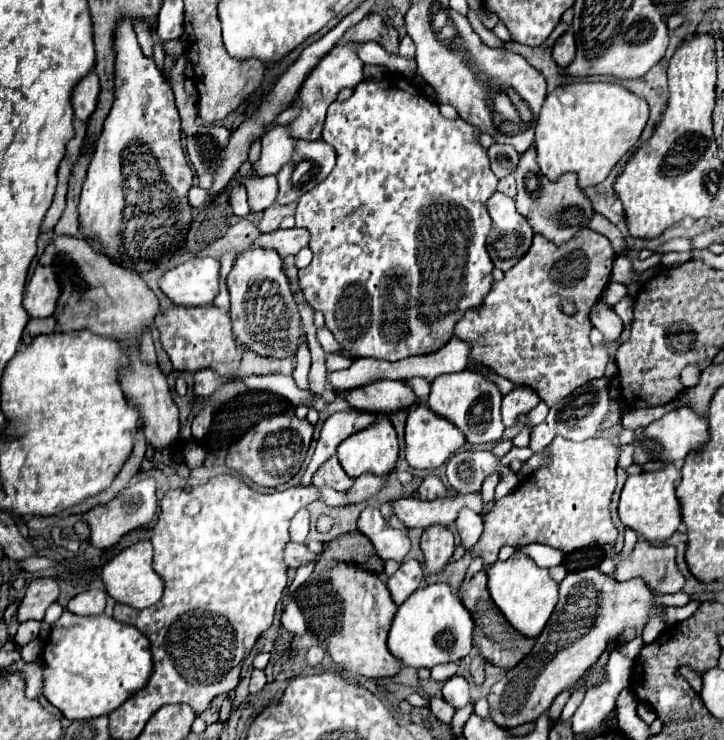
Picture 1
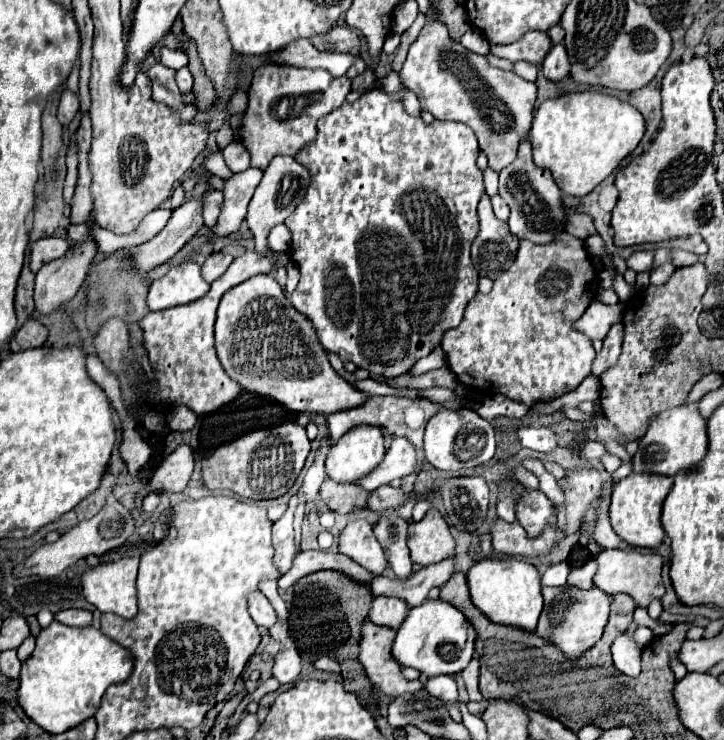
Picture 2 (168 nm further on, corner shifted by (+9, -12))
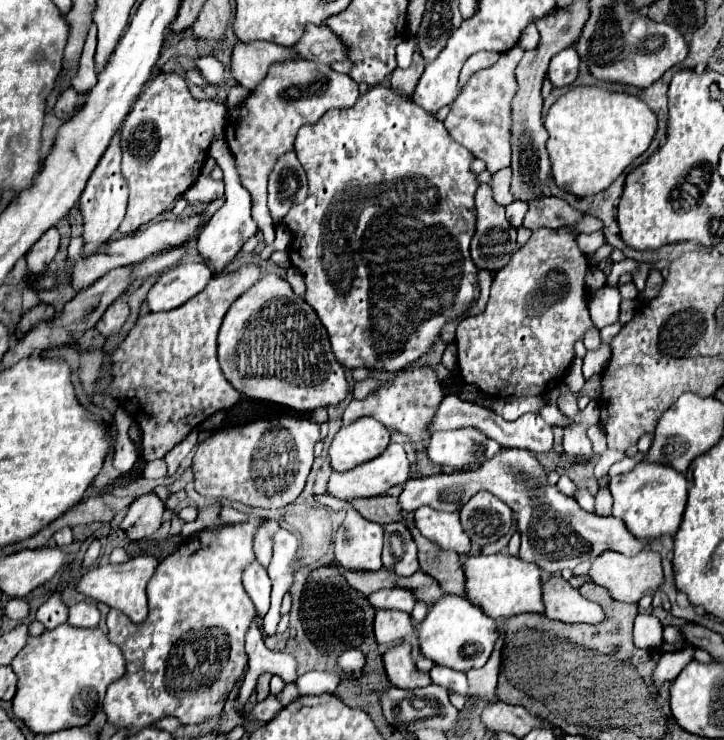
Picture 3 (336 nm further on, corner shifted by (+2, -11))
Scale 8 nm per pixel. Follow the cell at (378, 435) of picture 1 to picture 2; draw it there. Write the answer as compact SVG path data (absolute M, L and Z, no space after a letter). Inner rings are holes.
M357 426L331 444L325 460L327 476L335 482L357 482L373 472L385 456L383 432L373 426Z

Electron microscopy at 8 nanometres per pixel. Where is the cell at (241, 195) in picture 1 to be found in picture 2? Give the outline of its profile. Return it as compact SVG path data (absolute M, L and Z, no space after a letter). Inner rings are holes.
M213 190L209 192L209 196L205 198L205 206L203 206L203 218L205 218L205 226L217 224L219 220L219 212L223 206L223 192L221 190Z

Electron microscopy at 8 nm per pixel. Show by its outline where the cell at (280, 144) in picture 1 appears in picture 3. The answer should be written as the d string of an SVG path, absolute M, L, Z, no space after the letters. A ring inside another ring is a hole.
M212 139L212 147L210 147L210 157L218 163L218 167L224 171L224 183L226 183L226 203L222 205L222 209L218 209L212 219L206 223L206 227L200 231L198 235L198 243L196 243L196 249L198 249L198 255L202 257L202 261L208 265L208 269L218 275L222 273L232 261L234 257L238 255L238 251L242 249L244 241L250 239L252 235L258 233L258 225L256 221L252 219L252 213L250 213L250 195L248 191L242 187L240 183L240 177L238 177L238 171L234 167L234 157L232 153L220 145L220 139Z

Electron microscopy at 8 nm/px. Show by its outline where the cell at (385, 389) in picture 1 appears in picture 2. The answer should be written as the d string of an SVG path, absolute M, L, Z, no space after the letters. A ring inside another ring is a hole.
M271 274L253 276L223 294L215 322L215 348L225 372L233 380L237 380L245 390L275 398L293 412L319 412L323 416L329 416L335 412L359 408L361 404L367 402L367 394L363 394L353 384L343 380L331 368L311 322L299 312L295 312L295 308L283 296L281 286Z

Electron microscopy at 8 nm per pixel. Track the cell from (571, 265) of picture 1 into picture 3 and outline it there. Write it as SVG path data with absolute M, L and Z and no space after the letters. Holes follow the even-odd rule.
M564 227L534 231L528 243L512 255L508 267L500 269L494 275L490 299L484 313L468 317L458 325L456 343L458 369L462 379L492 397L544 395L546 389L550 391L560 385L562 377L574 361L574 343L582 339L592 325L584 285L586 271L586 257L578 249L576 235L572 231Z

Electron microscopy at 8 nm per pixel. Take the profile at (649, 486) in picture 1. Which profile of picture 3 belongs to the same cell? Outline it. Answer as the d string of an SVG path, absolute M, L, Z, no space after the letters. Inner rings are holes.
M644 459L636 463L632 471L610 479L610 493L614 499L612 515L622 519L638 539L652 541L660 535L674 535L686 507L686 491L688 481L682 473L672 467L664 467L662 463L650 463Z

